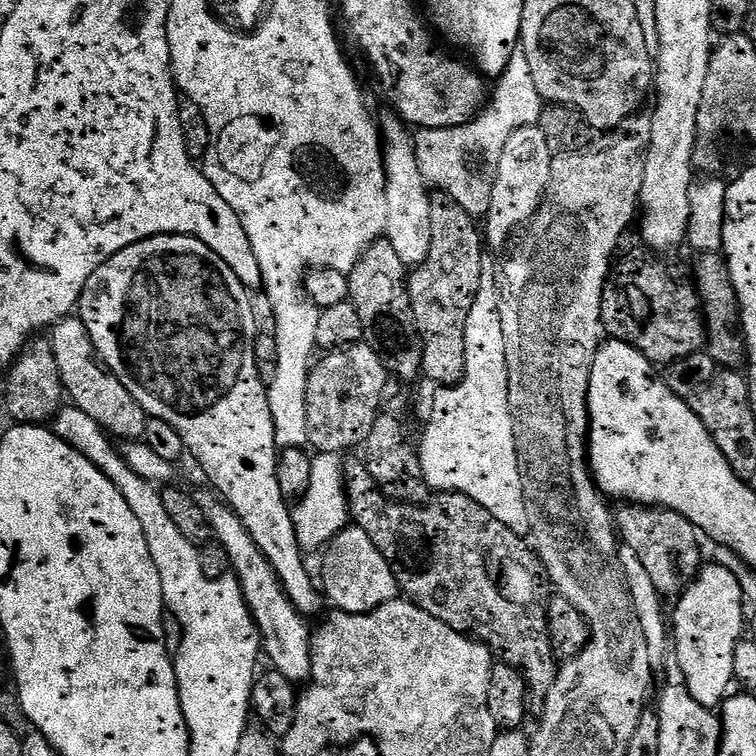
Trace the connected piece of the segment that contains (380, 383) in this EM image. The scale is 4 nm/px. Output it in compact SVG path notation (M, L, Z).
M366 343L352 344L349 348L338 348L327 353L325 360L317 359L308 374L306 386L306 426L308 444L319 452L347 454L351 448L359 449L367 440L376 417L382 412L383 391L390 379L384 360Z

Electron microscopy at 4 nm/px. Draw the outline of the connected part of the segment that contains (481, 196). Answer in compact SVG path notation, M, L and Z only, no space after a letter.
M518 46L512 58L504 73L495 81L496 88L494 84L490 103L475 120L457 128L425 128L414 136L418 170L425 182L437 193L452 196L462 210L477 218L487 217L492 186L487 175L484 177L478 169L472 168L472 151L484 148L489 158L499 156L506 138L510 138L514 130L527 124L539 125L540 116L546 107L545 100L538 94L538 86L532 84L530 66L524 61L524 48Z

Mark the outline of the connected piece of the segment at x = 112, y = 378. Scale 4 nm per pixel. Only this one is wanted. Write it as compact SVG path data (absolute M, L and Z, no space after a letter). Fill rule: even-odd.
M79 315L65 316L52 325L50 339L54 358L58 362L58 374L64 383L64 391L71 407L90 414L98 426L102 426L105 432L113 438L119 438L122 442L136 442L147 433L149 415L138 406L134 394L122 386L122 382L113 372L104 367L99 356L96 355L96 347L92 344L90 330L80 320Z

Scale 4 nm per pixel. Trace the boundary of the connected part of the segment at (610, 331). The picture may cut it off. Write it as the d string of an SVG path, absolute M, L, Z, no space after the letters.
M643 251L615 261L602 290L600 322L611 339L634 346L657 366L667 366L705 347L704 313L695 283L667 268L659 255Z

